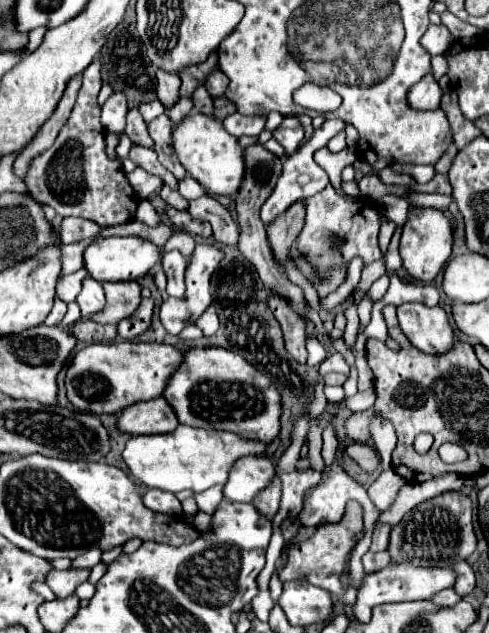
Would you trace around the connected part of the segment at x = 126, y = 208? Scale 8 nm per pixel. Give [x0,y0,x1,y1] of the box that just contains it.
[25,56,137,226]

